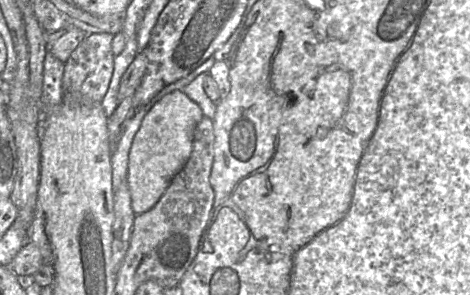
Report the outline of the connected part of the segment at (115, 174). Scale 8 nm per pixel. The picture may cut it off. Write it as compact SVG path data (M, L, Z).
M158 94L153 97L146 105L136 111L134 116L127 121L127 126L123 131L113 153L111 156L112 164L112 189L113 189L113 207L114 207L114 193L118 190L120 185L127 183L128 176L128 161L129 153L132 146L133 139L136 135L136 130L144 117L148 113L151 105L156 101Z

